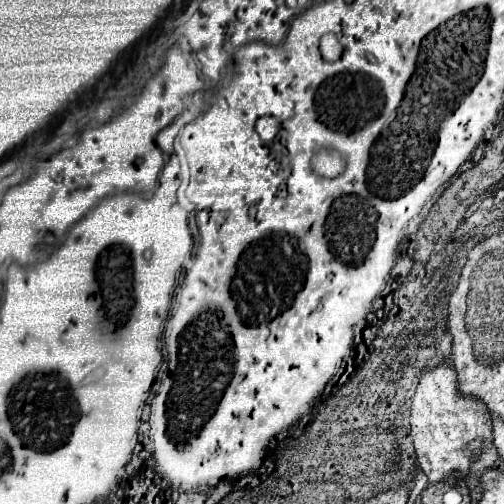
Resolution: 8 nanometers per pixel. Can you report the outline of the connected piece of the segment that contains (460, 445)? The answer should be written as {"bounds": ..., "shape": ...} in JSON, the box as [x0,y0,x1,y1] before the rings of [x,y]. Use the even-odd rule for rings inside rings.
{"bounds":[411,359,493,483],"shape":[[[445,359],[435,369],[425,373],[411,399],[411,437],[417,453],[419,469],[431,483],[441,479],[453,481],[453,473],[459,471],[467,477],[469,465],[481,453],[485,441],[493,441],[491,413],[481,399],[463,395],[457,389],[457,375],[451,359]]]}

